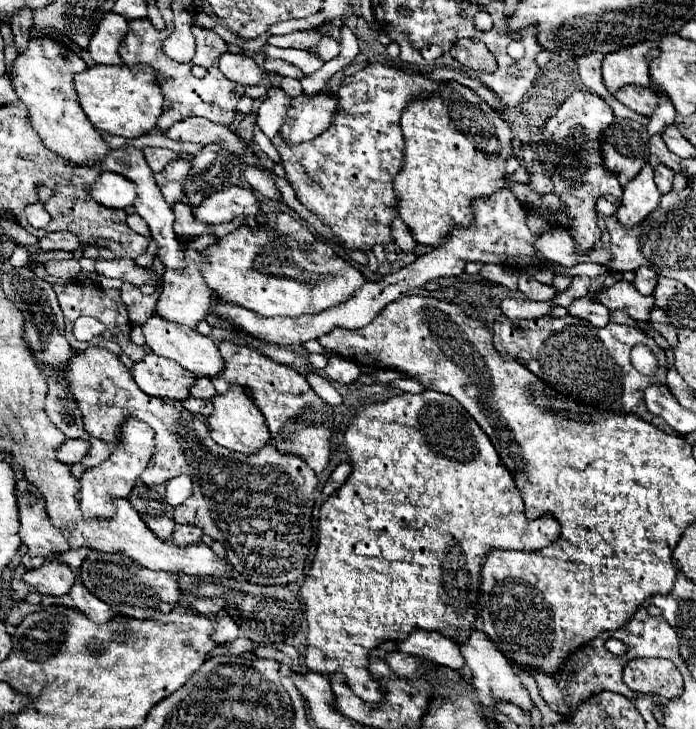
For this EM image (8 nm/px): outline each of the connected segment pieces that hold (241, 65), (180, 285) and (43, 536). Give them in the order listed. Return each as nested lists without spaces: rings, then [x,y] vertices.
[[[226,52],[222,58],[220,58],[220,72],[242,84],[242,86],[254,86],[260,82],[262,78],[262,70],[260,66],[246,54],[232,54],[232,52]]]
[[[186,250],[186,262],[190,262],[190,274],[174,274],[172,270],[164,272],[164,286],[154,314],[196,330],[196,324],[206,318],[206,302],[212,302],[212,294],[206,282],[202,282],[202,274],[198,274],[198,262],[202,262],[202,254],[198,250]]]
[[[26,480],[16,482],[18,498],[18,518],[20,518],[20,538],[28,548],[28,556],[48,558],[52,554],[62,554],[68,550],[68,540],[58,528],[52,526],[44,498],[38,488]]]

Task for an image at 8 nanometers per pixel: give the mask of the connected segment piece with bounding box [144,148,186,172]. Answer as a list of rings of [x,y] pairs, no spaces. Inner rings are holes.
[[[144,148],[144,158],[146,158],[148,166],[152,168],[152,172],[160,172],[160,170],[164,170],[164,166],[168,162],[184,158],[184,156],[186,156],[184,152],[172,152],[166,148]]]

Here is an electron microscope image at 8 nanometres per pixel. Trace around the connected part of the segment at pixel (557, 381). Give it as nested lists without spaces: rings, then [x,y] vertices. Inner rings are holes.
[[[498,316],[494,322],[494,348],[500,354],[520,362],[542,382],[554,388],[558,394],[588,404],[600,412],[636,414],[642,420],[658,426],[668,434],[678,434],[674,428],[648,412],[644,404],[644,390],[652,384],[666,384],[666,356],[654,346],[660,360],[660,370],[654,376],[642,376],[630,362],[630,344],[620,342],[608,328],[594,328],[580,318],[538,318],[538,320],[510,320]]]

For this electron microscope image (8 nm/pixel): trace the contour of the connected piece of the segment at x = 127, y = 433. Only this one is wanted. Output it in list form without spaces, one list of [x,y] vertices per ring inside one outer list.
[[[128,420],[122,426],[122,438],[114,444],[112,456],[98,464],[92,470],[86,470],[84,478],[80,480],[80,508],[84,518],[114,518],[116,510],[112,500],[114,498],[128,498],[132,488],[136,486],[142,470],[148,466],[154,454],[154,430],[140,420]]]

